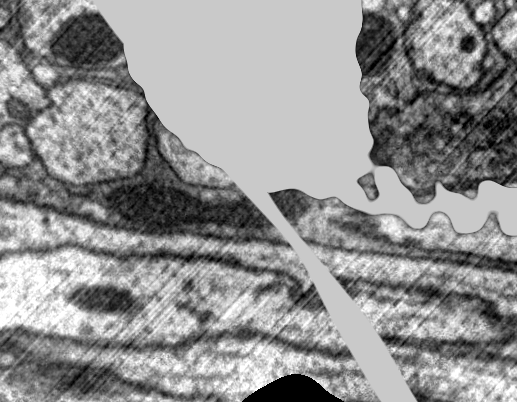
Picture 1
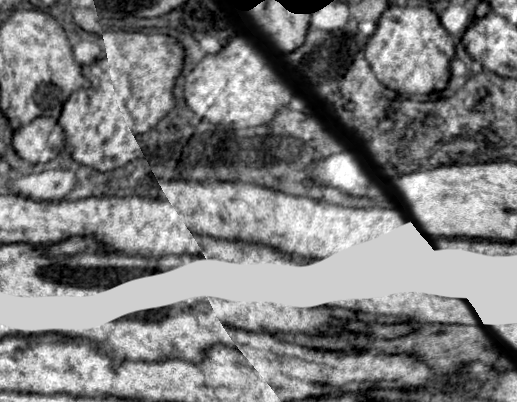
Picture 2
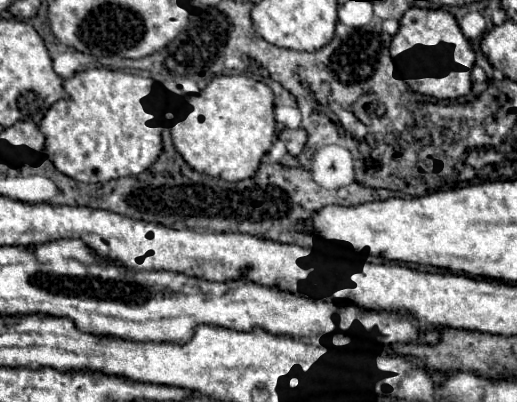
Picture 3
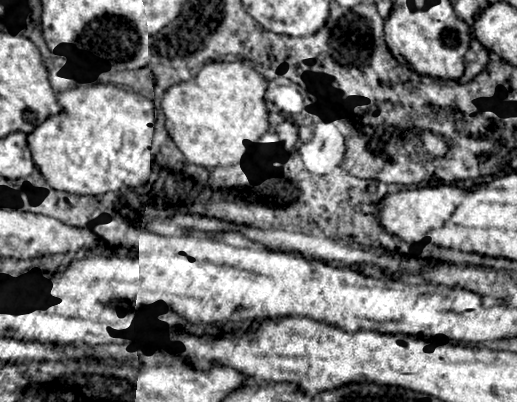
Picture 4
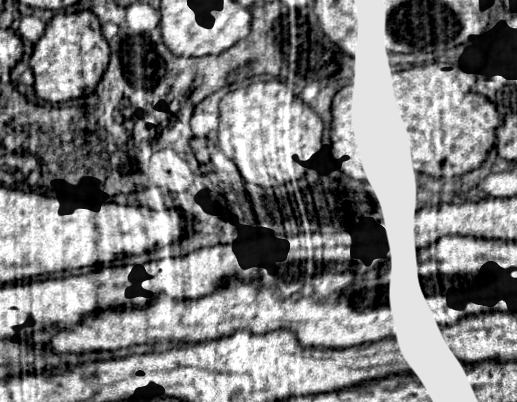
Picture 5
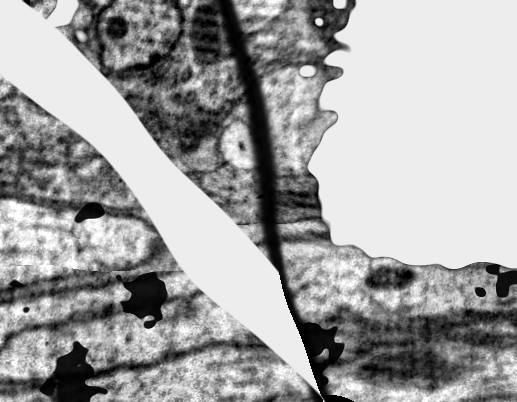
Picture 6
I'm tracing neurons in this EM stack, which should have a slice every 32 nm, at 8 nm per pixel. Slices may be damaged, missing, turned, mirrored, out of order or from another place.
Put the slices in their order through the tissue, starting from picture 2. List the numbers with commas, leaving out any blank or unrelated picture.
2, 3, 5, 1, 6, 4

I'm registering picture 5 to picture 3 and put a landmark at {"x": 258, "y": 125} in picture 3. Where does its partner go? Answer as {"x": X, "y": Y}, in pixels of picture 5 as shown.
{"x": 232, "y": 133}

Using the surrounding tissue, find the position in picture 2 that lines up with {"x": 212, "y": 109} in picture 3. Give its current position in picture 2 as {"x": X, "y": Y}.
{"x": 230, "y": 65}

